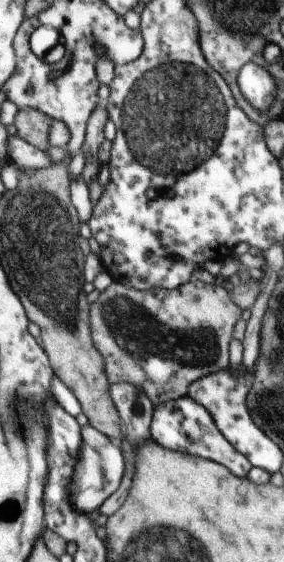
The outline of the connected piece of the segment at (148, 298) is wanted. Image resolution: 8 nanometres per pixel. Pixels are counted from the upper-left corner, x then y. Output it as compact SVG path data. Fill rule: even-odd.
M191 279L172 290L152 287L141 291L113 280L105 290L99 292L96 301L88 306L90 338L104 361L109 385L125 382L141 386L157 408L187 395L189 385L197 378L227 368L227 343L231 341L233 325L241 313L228 293L228 283L224 282L207 284ZM153 359L161 359L161 363L174 363L172 377L161 379L161 375L153 371Z

